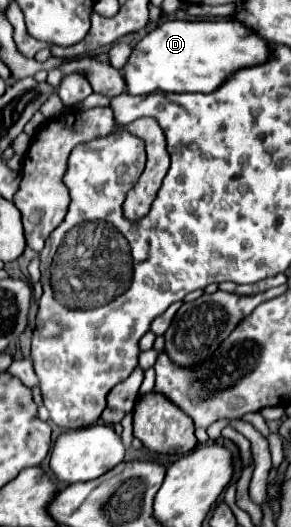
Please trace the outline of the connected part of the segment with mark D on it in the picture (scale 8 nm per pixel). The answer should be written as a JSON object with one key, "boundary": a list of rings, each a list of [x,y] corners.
{"boundary":[[[165,19],[143,37],[131,53],[125,67],[125,83],[131,95],[149,95],[155,91],[165,93],[213,93],[237,69],[261,65],[269,59],[271,43],[257,37],[253,29],[237,19],[219,21],[179,21]]]}

